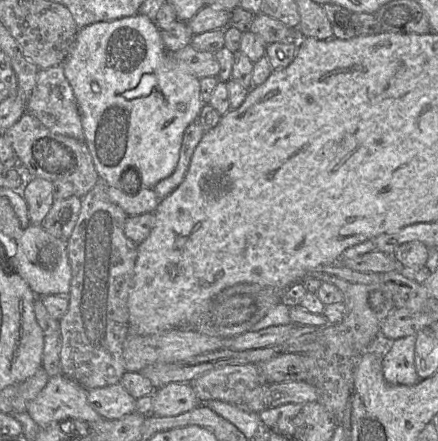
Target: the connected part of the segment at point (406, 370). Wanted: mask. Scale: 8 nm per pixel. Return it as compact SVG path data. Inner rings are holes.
M416 335L398 338L385 348L382 369L384 379L395 385L416 385L421 381L414 365Z

